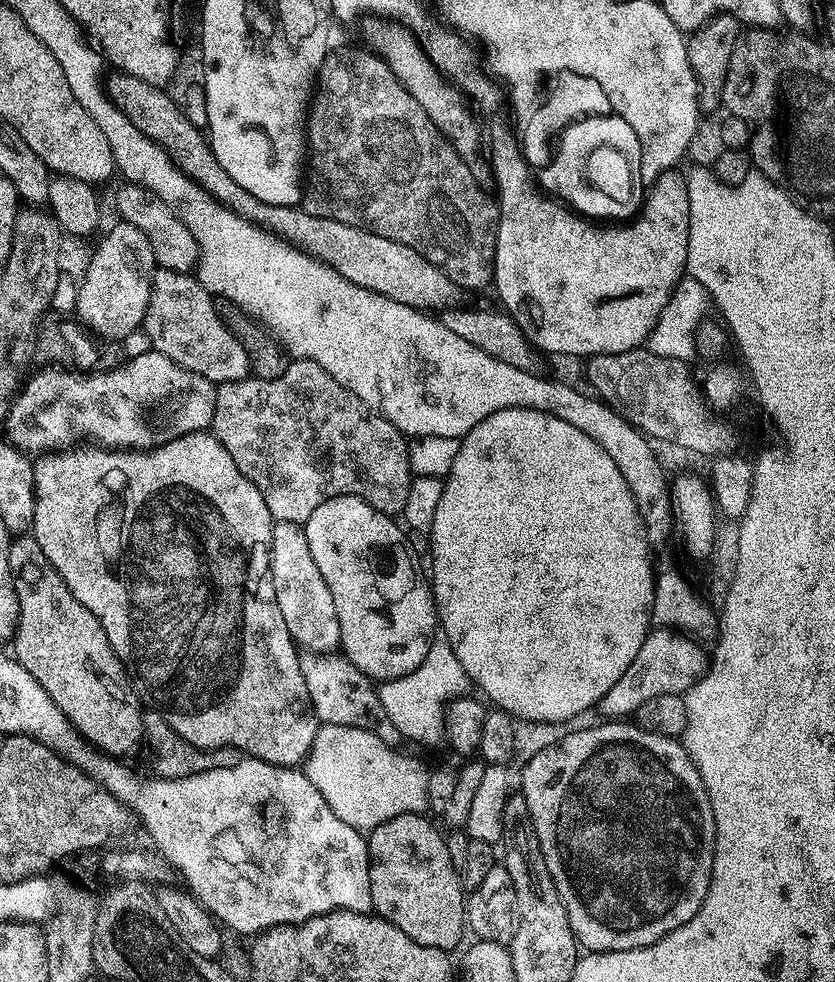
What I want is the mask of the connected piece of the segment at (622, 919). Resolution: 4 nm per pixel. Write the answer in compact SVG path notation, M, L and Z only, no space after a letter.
M635 722L600 723L604 724L580 728L577 732L569 731L560 737L557 744L542 750L542 754L534 754L534 758L530 758L530 762L522 769L522 795L532 815L532 825L536 827L536 837L540 843L540 853L544 855L546 870L550 878L554 878L554 886L566 906L577 945L588 952L621 952L650 946L666 934L678 930L678 926L690 922L690 918L698 914L708 887L712 885L712 867L716 857L716 819L710 806L710 794L696 769L696 761L688 757L688 749L679 739L651 732Z

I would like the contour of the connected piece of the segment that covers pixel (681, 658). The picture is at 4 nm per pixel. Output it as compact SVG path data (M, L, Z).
M660 628L649 631L634 662L630 662L622 678L606 690L606 694L596 703L595 711L601 712L604 718L628 718L650 698L658 698L662 694L679 696L687 692L706 671L706 652L695 643L699 644L674 630Z

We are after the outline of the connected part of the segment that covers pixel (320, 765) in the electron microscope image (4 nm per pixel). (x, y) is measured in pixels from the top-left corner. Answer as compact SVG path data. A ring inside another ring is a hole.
M321 723L316 729L314 746L308 752L306 774L314 786L318 786L318 794L330 802L330 810L346 822L346 826L354 826L360 833L367 834L390 818L398 818L398 814L421 814L429 811L428 777L429 769L424 769L412 756L403 756L403 751L391 748L375 734L363 728L328 725Z

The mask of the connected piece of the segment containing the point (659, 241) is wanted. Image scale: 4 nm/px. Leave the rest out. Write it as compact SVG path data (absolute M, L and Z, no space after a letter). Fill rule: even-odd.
M493 119L492 137L487 137L486 152L492 155L492 180L496 183L494 199L500 205L500 221L498 222L498 238L496 239L496 275L494 277L494 289L500 295L503 311L511 316L517 328L521 329L525 340L533 349L541 353L553 352L556 356L584 356L591 358L602 354L622 354L641 347L647 341L648 335L654 330L666 302L672 297L676 284L685 275L688 266L688 247L690 246L690 234L692 233L692 193L690 180L680 170L664 172L655 180L646 192L646 199L638 215L631 222L621 223L619 226L606 226L610 228L595 228L597 226L591 219L577 214L572 208L565 206L560 200L545 194L539 183L534 179L533 169L528 167L524 155L520 152L520 142L516 139L515 131L508 128L500 121Z

